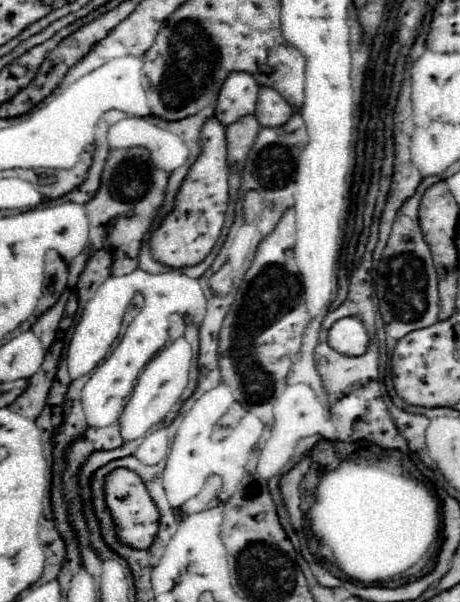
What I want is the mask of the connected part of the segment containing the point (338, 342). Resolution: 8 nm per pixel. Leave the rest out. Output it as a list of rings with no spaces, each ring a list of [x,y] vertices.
[[[340,318],[328,330],[328,344],[348,356],[360,356],[368,348],[368,332],[358,318]]]

